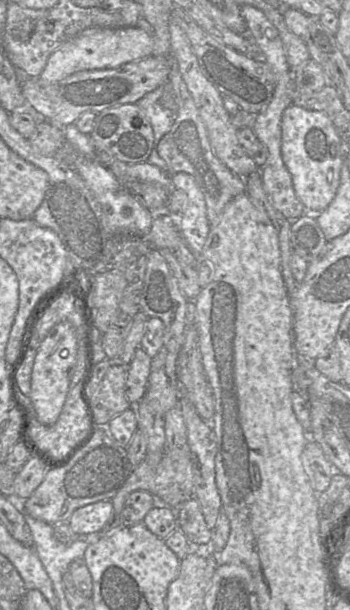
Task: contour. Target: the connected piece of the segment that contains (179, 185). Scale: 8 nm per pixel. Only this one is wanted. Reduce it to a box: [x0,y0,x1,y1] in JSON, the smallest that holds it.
[170,172,211,254]

